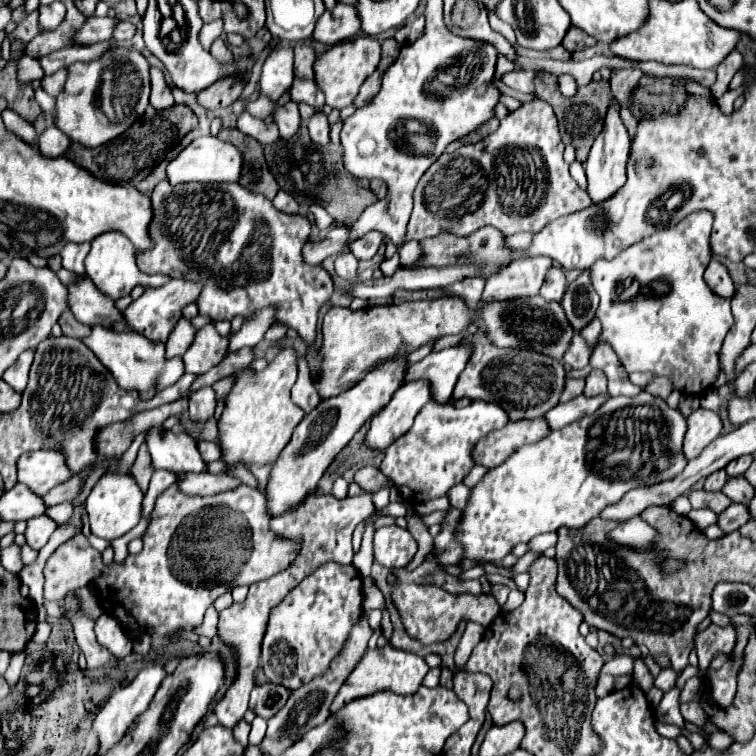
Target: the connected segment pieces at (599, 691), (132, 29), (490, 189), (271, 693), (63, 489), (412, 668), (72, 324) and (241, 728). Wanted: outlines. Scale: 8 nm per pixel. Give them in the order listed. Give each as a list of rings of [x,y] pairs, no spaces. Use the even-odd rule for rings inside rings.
[[[600,674],[598,684],[596,684],[596,698],[604,698],[612,688],[614,688],[614,678],[606,676],[606,674]]]
[[[120,22],[120,24],[116,24],[112,38],[118,40],[118,42],[124,42],[124,40],[130,40],[134,34],[136,34],[136,26],[134,26],[134,24],[130,24],[130,22]]]
[[[534,100],[534,102],[528,102],[528,104],[522,104],[518,110],[510,112],[502,122],[500,122],[500,128],[496,132],[492,132],[490,136],[486,136],[484,140],[476,142],[476,144],[466,144],[462,148],[458,148],[456,152],[452,154],[442,154],[428,170],[426,174],[420,178],[420,182],[416,184],[416,190],[414,190],[414,210],[412,210],[412,216],[410,216],[410,222],[408,222],[408,230],[406,230],[406,238],[404,242],[408,240],[416,240],[416,242],[422,242],[424,238],[432,238],[440,232],[452,232],[456,236],[470,236],[472,232],[476,232],[478,228],[482,226],[494,226],[498,228],[502,234],[510,236],[510,234],[516,234],[516,232],[540,232],[540,228],[544,228],[546,224],[550,224],[552,220],[560,218],[560,216],[568,216],[572,212],[578,212],[578,210],[584,210],[592,204],[590,196],[586,190],[582,190],[574,178],[570,176],[568,172],[568,166],[562,158],[562,152],[564,152],[564,144],[562,144],[562,138],[560,138],[560,132],[558,132],[558,124],[556,124],[556,116],[554,116],[554,110],[548,102],[544,100]]]
[[[262,684],[262,686],[254,686],[252,694],[250,694],[250,708],[254,710],[256,716],[262,718],[272,718],[288,700],[290,690],[280,688],[278,684]]]
[[[60,484],[60,486],[52,488],[50,492],[46,492],[42,496],[42,502],[44,502],[46,508],[60,504],[60,502],[72,502],[80,494],[80,490],[82,488],[76,488],[76,484]]]
[[[384,646],[384,648],[376,648],[376,650],[366,650],[362,660],[352,670],[348,680],[340,688],[338,696],[334,698],[334,702],[330,706],[330,714],[336,714],[340,708],[344,708],[348,702],[352,702],[356,698],[372,696],[376,692],[392,692],[392,694],[400,694],[400,696],[414,694],[420,688],[426,672],[428,672],[428,666],[426,666],[424,658],[420,658],[416,654],[402,652],[402,650],[396,650],[392,646]]]
[[[64,310],[64,312],[60,314],[58,324],[60,324],[62,332],[68,334],[68,336],[76,336],[76,338],[80,338],[80,340],[82,340],[84,336],[88,336],[88,326],[86,326],[86,324],[80,324],[80,322],[72,316],[72,312],[68,312],[68,310]]]
[[[242,720],[242,724],[236,724],[236,728],[232,730],[232,736],[238,744],[242,744],[242,748],[247,748],[248,746],[248,732],[250,732],[250,726]]]

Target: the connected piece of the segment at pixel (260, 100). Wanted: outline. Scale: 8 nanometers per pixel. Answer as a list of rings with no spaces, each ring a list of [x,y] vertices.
[[[258,96],[256,100],[250,100],[246,104],[246,112],[252,112],[252,116],[260,116],[262,120],[270,118],[270,112],[274,108],[274,102],[268,100],[266,96]]]

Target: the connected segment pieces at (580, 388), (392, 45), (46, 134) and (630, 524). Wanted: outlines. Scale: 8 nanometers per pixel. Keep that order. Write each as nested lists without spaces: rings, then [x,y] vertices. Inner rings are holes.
[[[566,380],[566,388],[564,388],[564,396],[560,396],[560,402],[568,402],[576,396],[580,396],[584,392],[584,380]]]
[[[386,38],[382,42],[382,60],[380,60],[380,66],[378,68],[380,70],[386,70],[392,64],[392,60],[396,60],[398,52],[400,52],[400,44],[394,38]]]
[[[56,126],[46,128],[40,138],[38,138],[38,150],[42,156],[48,158],[58,158],[62,156],[64,148],[68,148],[68,136],[64,136],[64,132],[60,132]]]
[[[638,516],[638,518],[630,518],[626,522],[620,522],[620,526],[610,532],[610,536],[612,536],[612,540],[616,540],[620,544],[632,544],[636,548],[648,548],[656,538],[656,530],[650,528]]]

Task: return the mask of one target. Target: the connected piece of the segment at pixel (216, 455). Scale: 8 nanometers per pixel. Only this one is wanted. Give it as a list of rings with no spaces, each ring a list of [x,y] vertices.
[[[200,440],[200,442],[198,442],[198,450],[200,450],[200,454],[202,454],[202,458],[204,458],[206,462],[214,462],[214,460],[220,460],[220,458],[222,458],[222,448],[220,448],[220,444],[216,444],[216,442]]]

